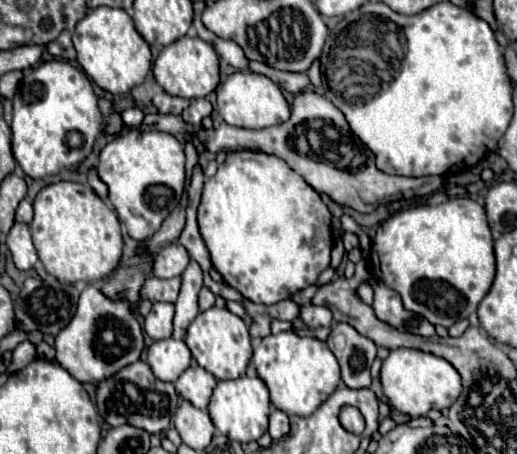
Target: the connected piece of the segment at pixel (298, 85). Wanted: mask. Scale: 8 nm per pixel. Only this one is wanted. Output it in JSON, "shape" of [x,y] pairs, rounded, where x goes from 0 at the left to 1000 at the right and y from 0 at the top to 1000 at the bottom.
{"shape":[[[485,137],[482,145],[489,159],[501,159],[501,163],[513,163],[520,167],[528,181],[536,181],[547,198],[563,203],[563,207],[578,207],[586,198],[598,194],[598,167],[594,163],[571,163],[571,159],[544,159],[544,154],[532,154],[524,145],[516,145],[513,137]]]}

